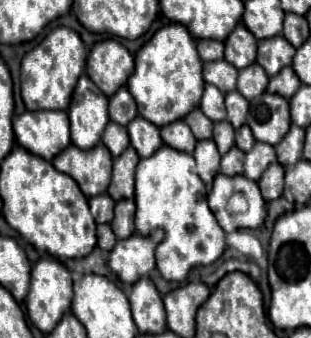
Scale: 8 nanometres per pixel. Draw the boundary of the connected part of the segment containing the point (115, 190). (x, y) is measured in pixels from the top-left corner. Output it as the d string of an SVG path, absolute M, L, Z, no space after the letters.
M128 147L120 157L114 159L112 183L108 187L108 195L118 199L132 199L134 197L134 171L138 165L138 153L134 147Z

